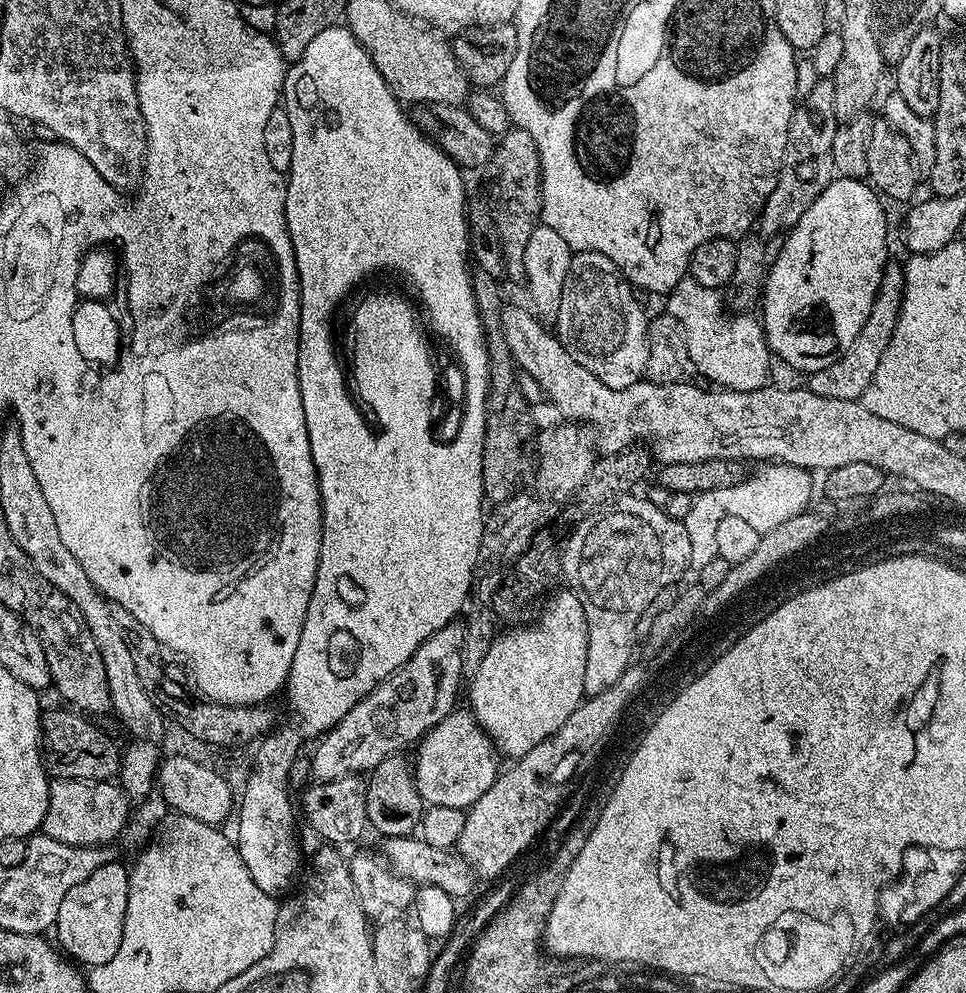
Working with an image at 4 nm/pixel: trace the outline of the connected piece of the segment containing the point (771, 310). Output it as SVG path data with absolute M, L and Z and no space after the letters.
M833 178L814 198L814 202L809 208L804 209L802 218L783 237L784 245L780 248L780 253L776 256L776 261L771 261L766 272L766 279L762 289L762 308L764 304L764 316L762 315L762 327L764 329L764 339L768 342L769 353L780 360L785 360L792 368L797 368L803 374L811 374L822 370L822 366L830 366L830 362L835 362L840 355L858 338L858 330L866 326L866 318L870 318L870 306L874 306L874 298L878 294L878 286L882 282L884 268L890 263L888 256L888 216L884 213L885 201L879 192L872 187L871 183L864 180L850 180L847 178Z

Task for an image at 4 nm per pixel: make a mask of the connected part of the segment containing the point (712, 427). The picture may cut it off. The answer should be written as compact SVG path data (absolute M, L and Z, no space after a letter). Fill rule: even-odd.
M509 303L502 314L502 326L504 327L504 335L508 338L510 354L516 359L519 371L525 376L534 378L534 382L538 382L538 386L542 386L545 397L549 401L552 399L553 406L564 415L561 417L565 421L575 422L583 426L591 426L593 429L604 428L604 432L608 436L597 435L594 440L595 447L601 453L624 452L630 447L639 445L641 442L647 442L650 445L651 455L661 465L673 464L674 462L706 462L707 460L739 460L741 462L756 460L755 462L792 464L795 468L807 468L809 470L815 470L815 468L831 470L838 466L847 466L850 462L860 462L860 452L864 452L864 448L870 450L870 452L922 452L924 454L924 438L926 437L924 434L914 434L914 430L906 430L906 426L898 426L898 422L890 422L887 418L878 418L878 414L870 414L870 410L866 410L866 406L860 400L822 398L822 394L814 394L807 386L800 386L800 388L772 388L773 386L765 386L758 390L750 390L749 392L733 392L731 390L713 390L711 387L708 387L709 389L699 388L696 384L688 384L689 382L652 384L645 378L639 380L634 386L611 388L598 378L594 378L594 374L590 374L590 370L586 370L586 366L578 366L578 362L574 362L574 358L570 358L570 354L562 346L559 336L553 334L549 329L548 333L543 328L545 325L542 323L541 317L535 311L529 310L527 307L525 308L519 308L518 305Z

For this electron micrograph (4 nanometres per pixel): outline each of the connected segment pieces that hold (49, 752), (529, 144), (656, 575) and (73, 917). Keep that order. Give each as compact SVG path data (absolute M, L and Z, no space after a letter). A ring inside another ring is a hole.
M64 710L68 712L48 712L42 716L42 748L44 751L45 765L55 779L58 780L95 780L97 782L108 782L119 773L120 757L122 755L121 745L115 744L108 737L109 733L101 728L99 723L92 724L87 715L76 710Z
M513 127L504 136L499 137L490 163L492 181L488 184L491 212L496 217L500 244L504 247L504 266L507 279L524 280L526 266L526 242L530 242L530 234L534 234L536 225L541 223L540 199L540 159L538 146L534 146L534 138L526 134L526 130Z
M629 494L621 495L619 498L607 503L604 505L603 508L597 508L595 512L592 512L587 516L587 518L581 522L581 524L577 524L575 528L572 529L566 543L563 545L562 548L562 555L559 557L558 563L560 566L560 571L562 573L562 580L565 580L567 587L570 589L571 592L578 598L578 602L582 602L582 610L586 614L586 630L588 631L588 641L586 642L586 678L584 679L584 690L585 693L589 691L596 691L596 689L601 688L604 686L605 688L609 688L610 686L614 686L614 682L618 682L618 678L622 678L622 674L627 670L628 664L631 662L630 654L634 651L634 645L637 643L637 635L636 635L636 624L639 622L639 619L642 618L644 615L644 611L648 606L652 604L652 600L655 598L659 592L666 588L673 586L677 583L676 579L679 578L680 575L683 574L684 571L689 571L690 568L690 561L692 559L692 555L690 554L690 538L686 534L686 530L684 529L683 523L679 519L676 520L672 516L667 516L666 513L663 512L662 509L659 508L656 504L651 504L648 500L639 500L636 496L628 496Z
M120 862L98 866L98 870L94 870L86 882L78 882L78 886L73 886L66 898L62 898L62 906L58 906L58 918L54 925L55 943L77 965L105 964L114 958L114 954L118 954L118 945L122 942L122 926L126 922L129 875L129 869L123 868Z

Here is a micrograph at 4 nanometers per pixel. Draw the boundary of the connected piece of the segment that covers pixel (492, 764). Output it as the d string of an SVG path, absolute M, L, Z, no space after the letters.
M454 710L442 722L435 724L415 745L414 779L425 805L454 806L469 809L495 782L498 775L498 753L484 727L471 711Z

